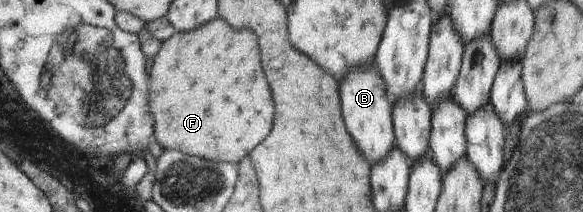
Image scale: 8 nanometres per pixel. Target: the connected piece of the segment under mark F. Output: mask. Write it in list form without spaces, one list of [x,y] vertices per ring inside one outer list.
[[[221,17],[215,19],[215,23],[207,23],[207,27],[199,27],[199,31],[197,29],[186,32],[176,31],[167,41],[161,42],[160,50],[154,58],[150,73],[150,107],[155,107],[155,139],[163,147],[167,145],[167,149],[179,149],[183,153],[189,153],[189,155],[195,155],[201,159],[231,162],[237,165],[245,155],[249,155],[269,135],[271,125],[273,125],[273,117],[275,117],[273,97],[271,97],[271,89],[269,89],[269,83],[265,79],[265,73],[261,69],[255,33],[247,31],[247,29],[233,29]]]

